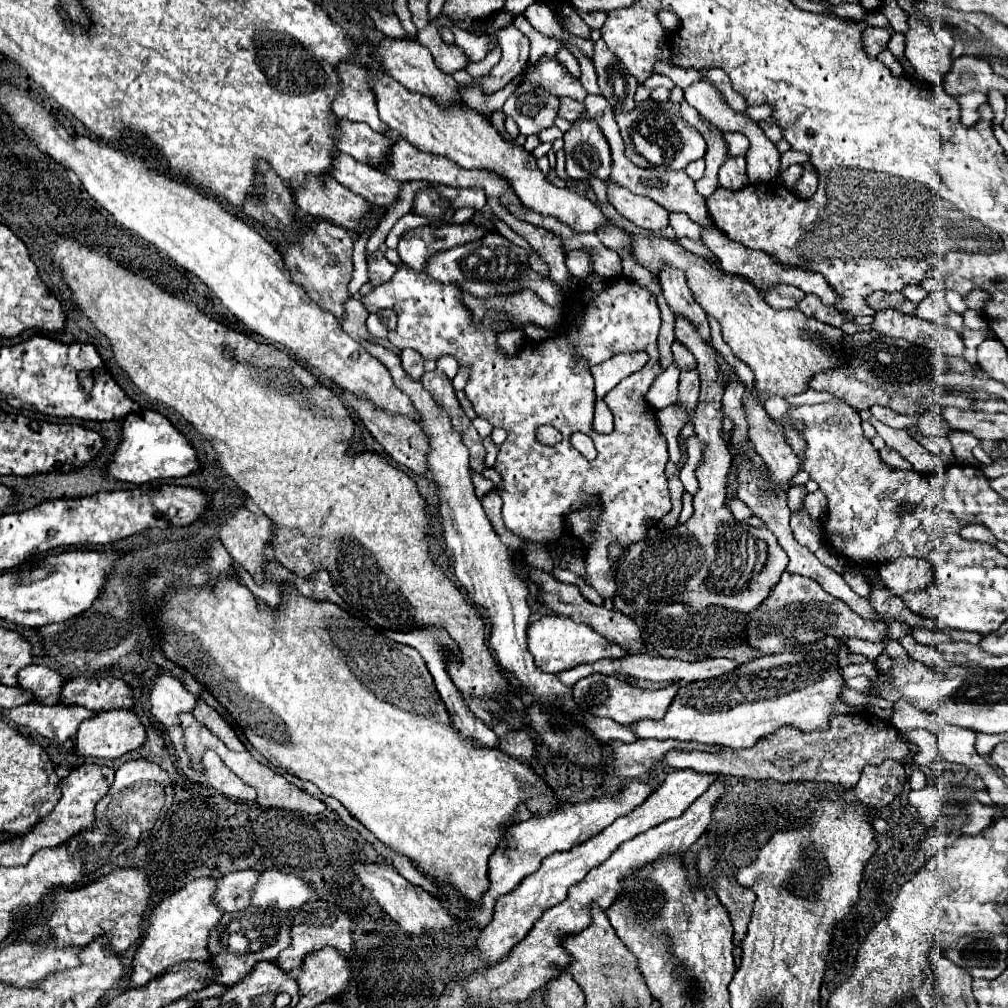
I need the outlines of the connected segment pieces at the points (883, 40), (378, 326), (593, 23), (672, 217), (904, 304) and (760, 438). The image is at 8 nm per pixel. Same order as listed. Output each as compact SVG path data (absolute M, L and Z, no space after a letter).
M869 27L863 33L863 43L867 47L867 55L869 57L877 57L889 43L893 35L891 27Z
M378 313L369 314L366 320L367 329L372 337L387 338L388 328L382 324L378 316Z
M589 11L589 13L579 13L579 15L585 19L585 23L587 23L591 29L603 27L603 23L605 23L605 19L607 19L607 12L605 11Z
M669 213L669 223L673 225L673 229L677 231L677 237L689 237L689 239L695 239L695 241L701 241L699 233L701 233L701 227L699 223L691 221L687 215L683 213Z
M875 291L873 295L869 295L867 303L875 311L881 311L881 309L897 309L897 311L907 313L907 315L913 315L915 313L915 307L917 307L915 303L911 303L909 299L905 299L903 293L887 293L887 291Z
M755 395L745 397L745 413L749 421L749 437L755 445L755 451L759 451L759 455L763 457L763 463L767 463L771 481L775 481L783 489L789 489L793 475L799 471L797 455L785 443L779 427L775 427L775 423L763 409L763 403L759 403Z

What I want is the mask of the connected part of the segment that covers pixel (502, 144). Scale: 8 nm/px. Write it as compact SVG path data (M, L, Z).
M381 73L379 77L371 77L371 91L375 95L379 119L389 127L399 131L399 135L409 141L413 147L425 151L443 155L457 165L465 169L489 169L495 171L511 183L519 199L525 207L531 207L533 211L541 215L553 215L567 223L577 235L581 233L597 233L597 229L603 223L611 223L597 205L593 205L589 199L551 185L543 173L537 169L535 157L527 153L523 147L507 143L493 125L483 119L483 115L469 107L455 107L455 111L439 111L435 107L435 99L427 99L427 95L419 95L413 91L407 91L399 81L389 77L387 73Z

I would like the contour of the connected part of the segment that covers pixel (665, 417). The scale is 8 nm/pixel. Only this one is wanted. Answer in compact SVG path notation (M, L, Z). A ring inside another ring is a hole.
M671 405L671 407L665 407L659 411L659 429L667 437L669 460L673 463L675 463L673 448L678 447L677 437L687 421L689 421L689 417L679 405Z

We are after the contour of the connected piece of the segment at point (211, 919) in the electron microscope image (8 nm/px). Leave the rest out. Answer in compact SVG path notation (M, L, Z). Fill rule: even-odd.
M195 879L173 895L161 899L157 907L147 915L145 935L133 955L133 969L129 975L129 987L143 987L153 977L165 973L173 963L181 961L209 961L207 937L209 931L219 923L221 911L213 905L215 879Z

